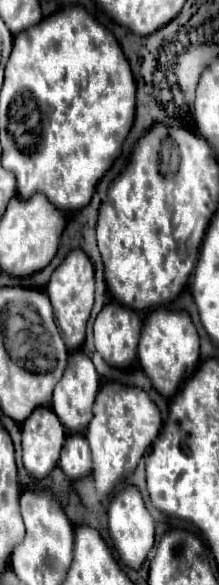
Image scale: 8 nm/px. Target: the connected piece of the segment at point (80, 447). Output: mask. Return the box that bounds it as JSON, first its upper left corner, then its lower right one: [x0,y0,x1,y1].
[59,433,91,479]

